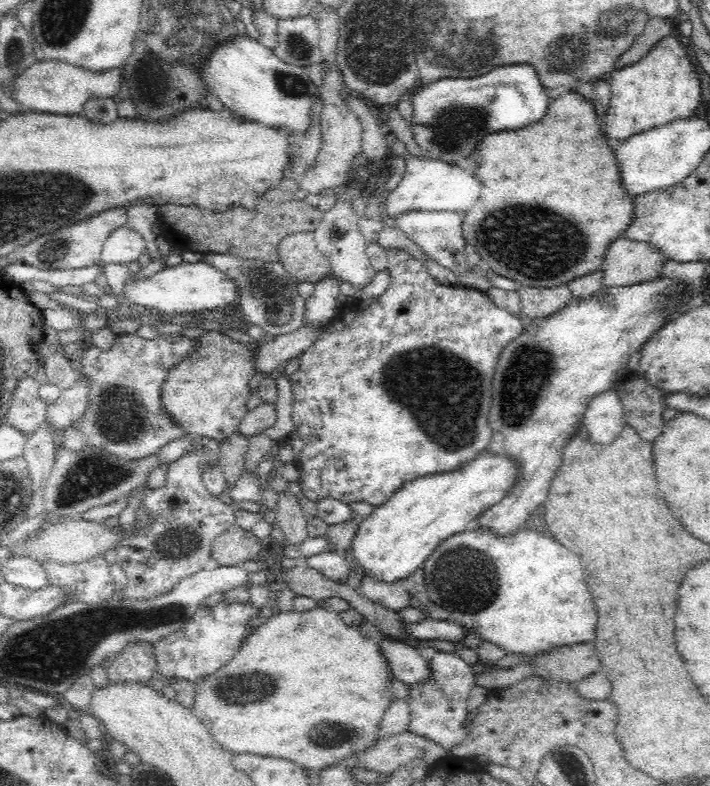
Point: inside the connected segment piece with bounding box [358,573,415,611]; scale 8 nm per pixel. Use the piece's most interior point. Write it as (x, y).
(391, 595)

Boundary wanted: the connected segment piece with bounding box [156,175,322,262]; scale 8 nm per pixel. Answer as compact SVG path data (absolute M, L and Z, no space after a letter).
M290 175L268 189L262 199L258 199L253 207L230 208L224 212L196 216L194 208L186 206L162 206L157 208L156 225L163 237L182 252L231 254L244 259L260 259L278 261L278 243L296 232L312 232L322 218L306 218L308 203L297 200L294 193L299 189L298 181Z

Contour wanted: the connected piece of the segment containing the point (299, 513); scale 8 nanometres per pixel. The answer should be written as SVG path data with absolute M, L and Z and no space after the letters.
M288 490L280 492L275 508L275 522L284 532L288 544L300 546L309 536L307 519L298 500Z

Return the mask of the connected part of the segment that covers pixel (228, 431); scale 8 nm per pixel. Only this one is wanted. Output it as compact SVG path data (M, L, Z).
M210 331L200 337L198 352L174 366L161 388L161 408L184 433L194 438L214 439L222 443L238 431L247 413L250 380L255 373L255 354L232 338Z

